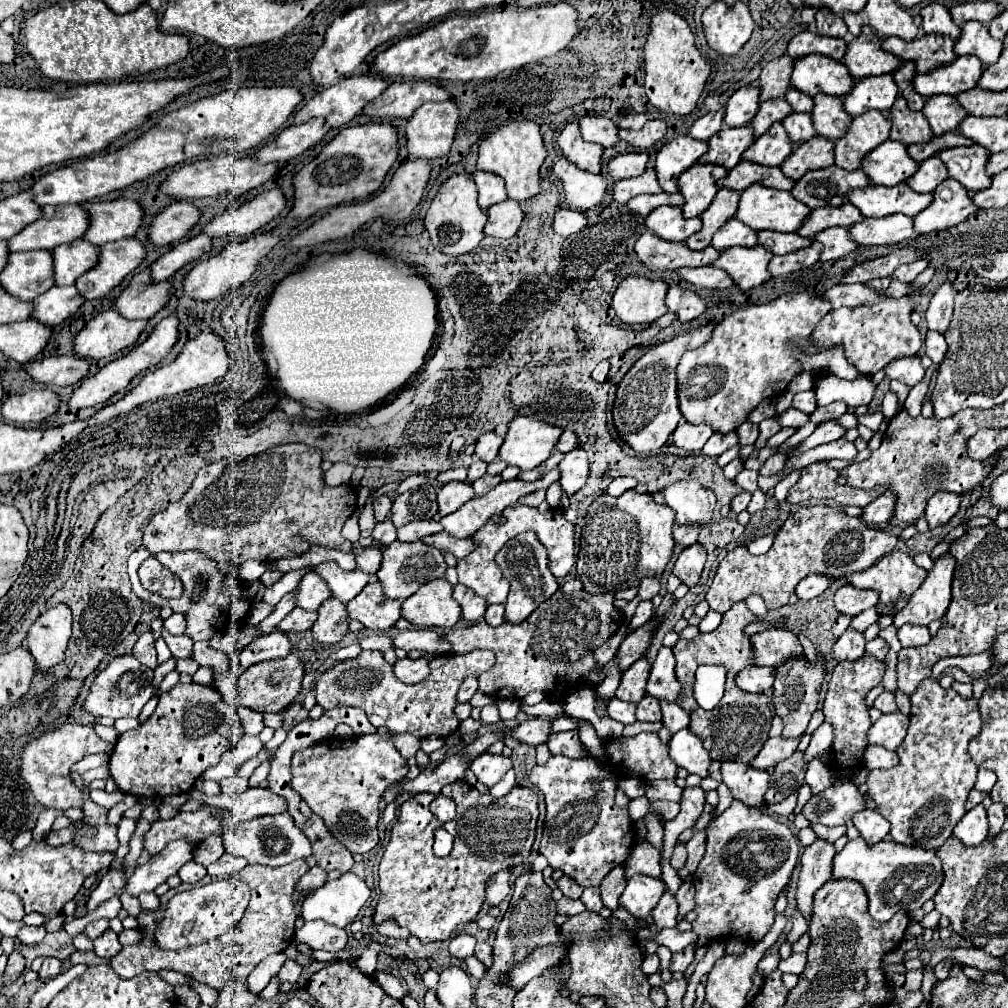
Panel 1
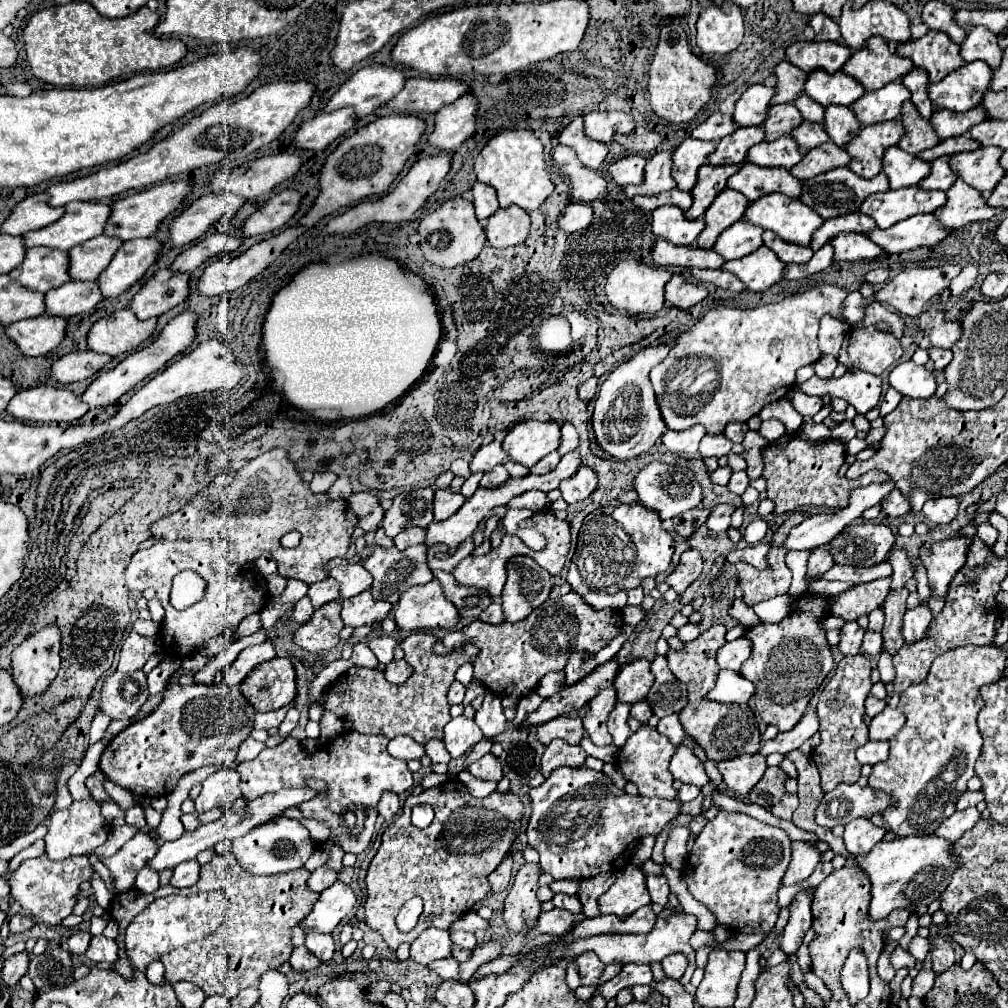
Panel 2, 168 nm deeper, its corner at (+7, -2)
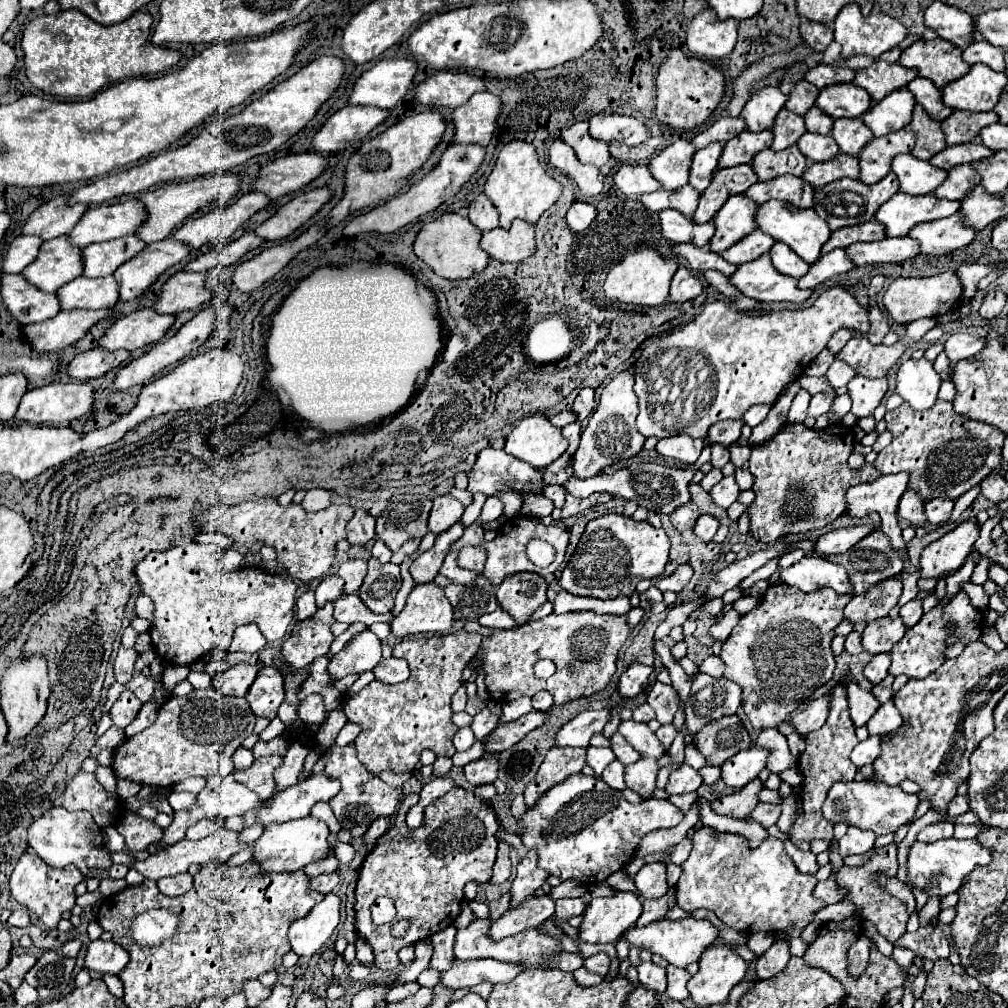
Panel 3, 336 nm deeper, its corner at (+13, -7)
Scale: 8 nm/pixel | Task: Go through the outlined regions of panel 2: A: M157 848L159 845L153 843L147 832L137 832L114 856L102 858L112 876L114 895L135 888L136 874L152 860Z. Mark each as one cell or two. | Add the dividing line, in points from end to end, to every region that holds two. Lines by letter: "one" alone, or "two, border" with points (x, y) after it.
A: one

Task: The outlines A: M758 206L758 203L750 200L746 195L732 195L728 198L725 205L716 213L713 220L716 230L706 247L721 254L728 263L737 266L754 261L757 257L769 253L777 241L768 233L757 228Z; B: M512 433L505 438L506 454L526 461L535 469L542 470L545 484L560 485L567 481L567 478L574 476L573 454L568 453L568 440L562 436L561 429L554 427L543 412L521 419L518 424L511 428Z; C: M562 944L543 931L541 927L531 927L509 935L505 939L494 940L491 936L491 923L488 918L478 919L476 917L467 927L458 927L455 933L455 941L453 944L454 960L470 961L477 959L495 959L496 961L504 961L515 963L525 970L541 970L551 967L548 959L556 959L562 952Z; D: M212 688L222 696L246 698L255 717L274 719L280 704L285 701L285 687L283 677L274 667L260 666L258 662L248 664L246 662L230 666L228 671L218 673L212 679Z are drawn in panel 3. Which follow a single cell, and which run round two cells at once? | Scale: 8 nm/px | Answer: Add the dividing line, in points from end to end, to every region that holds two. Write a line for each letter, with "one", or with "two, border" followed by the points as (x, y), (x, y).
A: two, border (757, 228), (726, 248), (721, 254)
B: two, border (566, 452), (553, 461), (541, 469)
C: one
D: two, border (260, 666), (252, 682), (245, 697)

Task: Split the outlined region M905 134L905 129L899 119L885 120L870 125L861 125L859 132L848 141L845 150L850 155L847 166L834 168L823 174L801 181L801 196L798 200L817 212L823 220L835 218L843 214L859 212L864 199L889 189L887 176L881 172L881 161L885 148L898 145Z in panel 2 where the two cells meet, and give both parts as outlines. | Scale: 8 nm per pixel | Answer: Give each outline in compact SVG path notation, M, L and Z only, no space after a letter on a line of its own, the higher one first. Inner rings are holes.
M899 119L861 125L859 132L848 141L845 150L850 155L848 169L862 178L872 178L881 171L885 148L898 145L905 134Z
M847 166L823 172L823 174L809 178L809 180L801 181L801 183L801 196L798 200L812 208L823 220L859 212L864 199L875 192L884 192L889 189L888 178L881 171L876 176L867 179L852 173Z

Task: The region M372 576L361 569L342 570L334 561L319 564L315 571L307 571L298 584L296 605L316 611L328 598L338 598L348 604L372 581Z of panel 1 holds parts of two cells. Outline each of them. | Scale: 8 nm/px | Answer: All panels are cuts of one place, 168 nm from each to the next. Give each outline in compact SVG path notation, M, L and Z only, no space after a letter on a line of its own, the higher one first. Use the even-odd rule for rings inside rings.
M334 561L319 564L314 572L317 572L319 577L323 578L324 582L327 582L332 597L338 598L345 605L350 600L353 600L373 579L370 574L361 569L350 572L342 570Z
M307 571L297 587L296 605L308 611L316 611L328 598L332 598L332 593L327 582L317 572Z

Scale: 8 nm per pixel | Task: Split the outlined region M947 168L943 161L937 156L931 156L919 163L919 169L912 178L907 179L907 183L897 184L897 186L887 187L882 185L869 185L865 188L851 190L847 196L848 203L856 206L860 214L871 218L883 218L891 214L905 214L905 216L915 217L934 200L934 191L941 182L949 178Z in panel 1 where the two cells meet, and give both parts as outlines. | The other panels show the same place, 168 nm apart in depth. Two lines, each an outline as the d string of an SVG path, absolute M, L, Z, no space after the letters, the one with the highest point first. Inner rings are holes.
M931 156L919 163L916 174L912 178L908 178L906 184L915 192L934 193L937 186L949 177L943 161L937 156Z
M906 183L892 187L869 185L851 190L847 200L866 217L883 218L897 213L915 217L933 202L934 193L915 192Z

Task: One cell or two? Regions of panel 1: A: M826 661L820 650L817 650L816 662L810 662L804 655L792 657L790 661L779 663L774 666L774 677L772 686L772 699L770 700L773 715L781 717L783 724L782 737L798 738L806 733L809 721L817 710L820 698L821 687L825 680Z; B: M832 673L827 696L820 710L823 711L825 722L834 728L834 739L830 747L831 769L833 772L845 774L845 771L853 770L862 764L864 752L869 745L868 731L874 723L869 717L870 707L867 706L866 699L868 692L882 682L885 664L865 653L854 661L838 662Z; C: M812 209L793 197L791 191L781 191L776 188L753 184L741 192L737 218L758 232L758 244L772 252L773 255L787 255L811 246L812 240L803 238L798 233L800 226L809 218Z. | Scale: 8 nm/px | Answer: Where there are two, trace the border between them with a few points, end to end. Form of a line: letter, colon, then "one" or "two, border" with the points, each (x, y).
A: one
B: one
C: two, border (758, 232), (766, 229), (797, 233)

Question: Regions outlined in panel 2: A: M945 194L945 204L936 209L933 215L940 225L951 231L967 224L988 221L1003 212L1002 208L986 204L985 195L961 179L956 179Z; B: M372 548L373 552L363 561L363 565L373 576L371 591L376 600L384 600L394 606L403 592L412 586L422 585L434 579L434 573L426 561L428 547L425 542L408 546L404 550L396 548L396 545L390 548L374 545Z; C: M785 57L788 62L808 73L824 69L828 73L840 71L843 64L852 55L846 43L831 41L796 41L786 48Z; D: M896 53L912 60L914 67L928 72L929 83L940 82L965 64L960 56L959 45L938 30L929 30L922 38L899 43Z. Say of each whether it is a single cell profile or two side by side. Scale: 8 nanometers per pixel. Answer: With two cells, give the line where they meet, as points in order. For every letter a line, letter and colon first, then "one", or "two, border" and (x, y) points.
A: one
B: one
C: one
D: one

